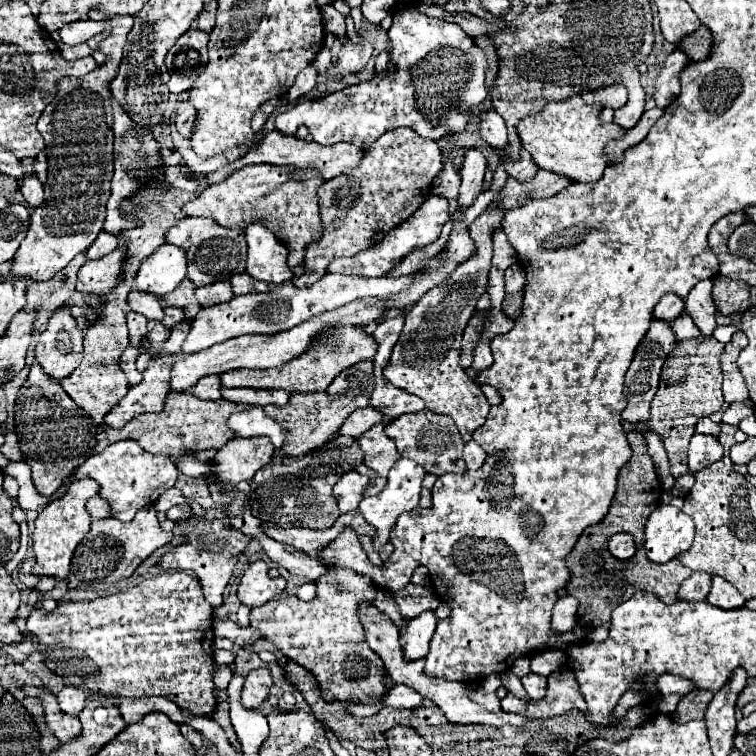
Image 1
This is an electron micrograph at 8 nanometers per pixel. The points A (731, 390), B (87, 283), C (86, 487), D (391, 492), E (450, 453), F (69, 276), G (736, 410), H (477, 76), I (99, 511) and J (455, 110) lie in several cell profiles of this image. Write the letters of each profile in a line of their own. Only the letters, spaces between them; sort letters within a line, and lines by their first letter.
A
B
C
D
E
F
G
H J
I

